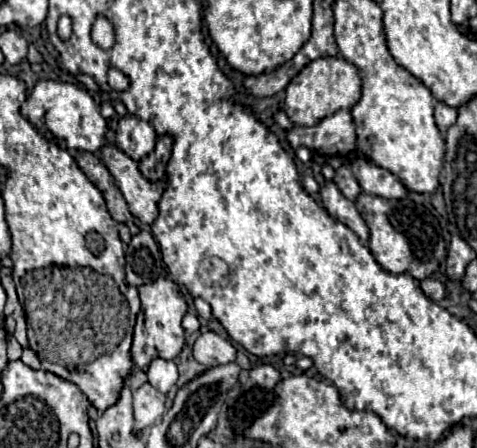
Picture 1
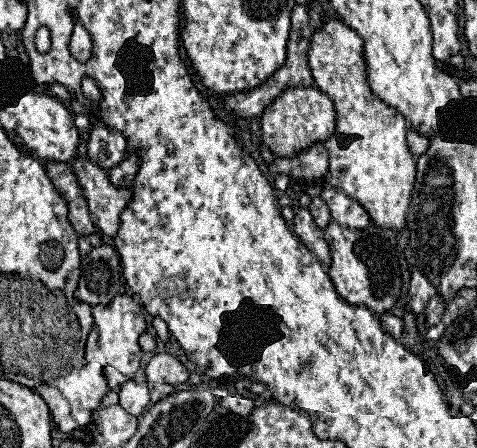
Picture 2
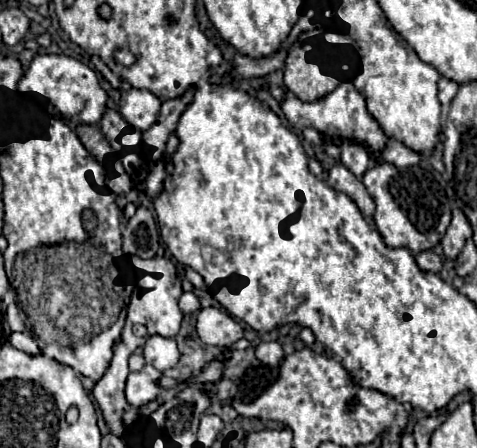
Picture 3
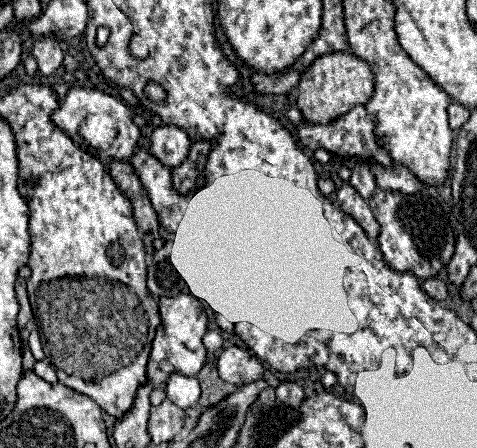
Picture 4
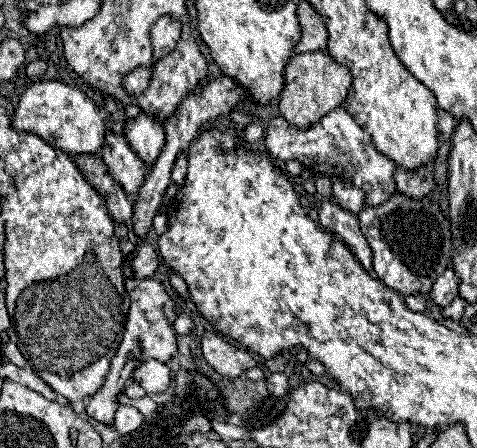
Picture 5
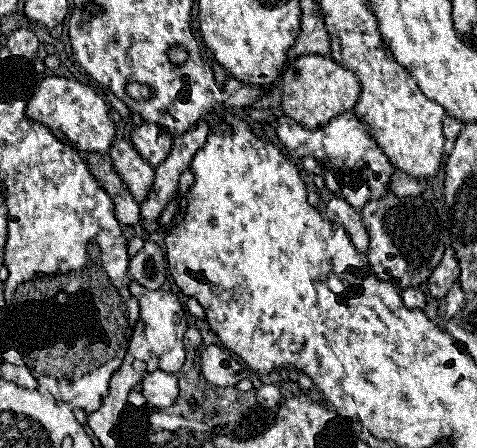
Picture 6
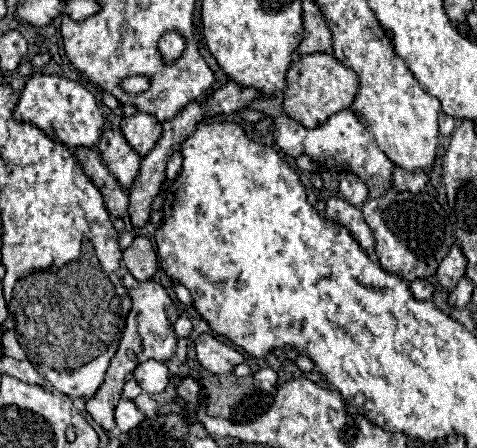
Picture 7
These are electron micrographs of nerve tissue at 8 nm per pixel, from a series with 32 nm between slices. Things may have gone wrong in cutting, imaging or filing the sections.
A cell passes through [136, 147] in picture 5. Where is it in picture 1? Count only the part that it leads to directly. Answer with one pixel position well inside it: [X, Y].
[136, 138]

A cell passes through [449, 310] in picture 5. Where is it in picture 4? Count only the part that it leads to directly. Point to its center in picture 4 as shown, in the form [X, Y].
[476, 280]

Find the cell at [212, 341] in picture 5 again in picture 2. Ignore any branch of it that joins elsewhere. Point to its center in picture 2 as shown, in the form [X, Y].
[163, 369]

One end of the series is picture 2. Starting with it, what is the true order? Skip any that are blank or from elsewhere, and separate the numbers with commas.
2, 1, 4, 3, 6, 7, 5

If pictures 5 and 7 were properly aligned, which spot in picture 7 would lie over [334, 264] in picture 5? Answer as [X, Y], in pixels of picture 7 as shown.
[337, 258]

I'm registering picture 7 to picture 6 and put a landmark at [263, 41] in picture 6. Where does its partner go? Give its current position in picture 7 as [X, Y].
[268, 44]

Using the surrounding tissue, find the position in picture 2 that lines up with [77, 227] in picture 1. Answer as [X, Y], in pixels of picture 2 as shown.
[34, 236]

